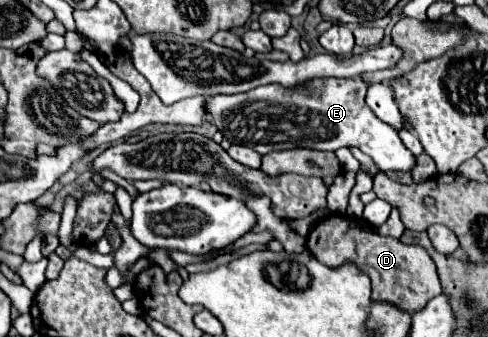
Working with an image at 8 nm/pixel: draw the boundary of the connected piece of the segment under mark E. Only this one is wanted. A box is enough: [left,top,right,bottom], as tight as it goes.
[204,77,414,171]

